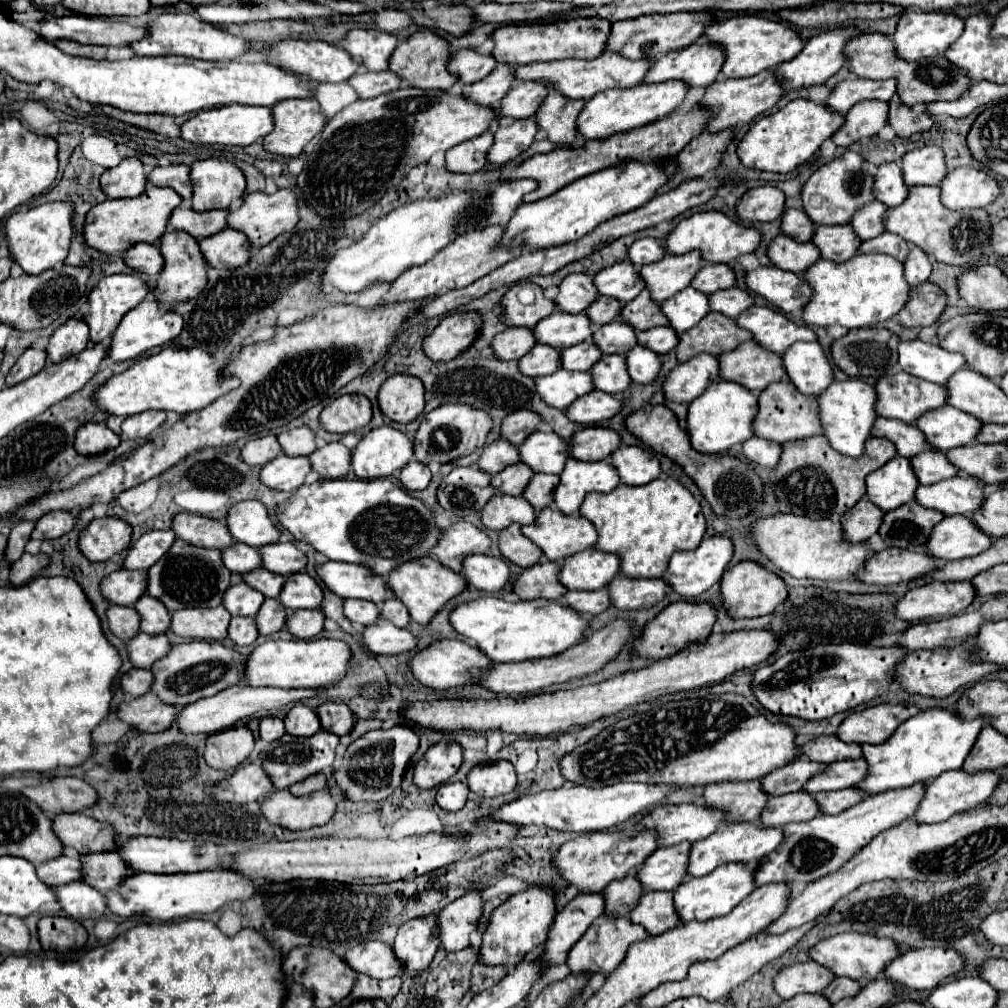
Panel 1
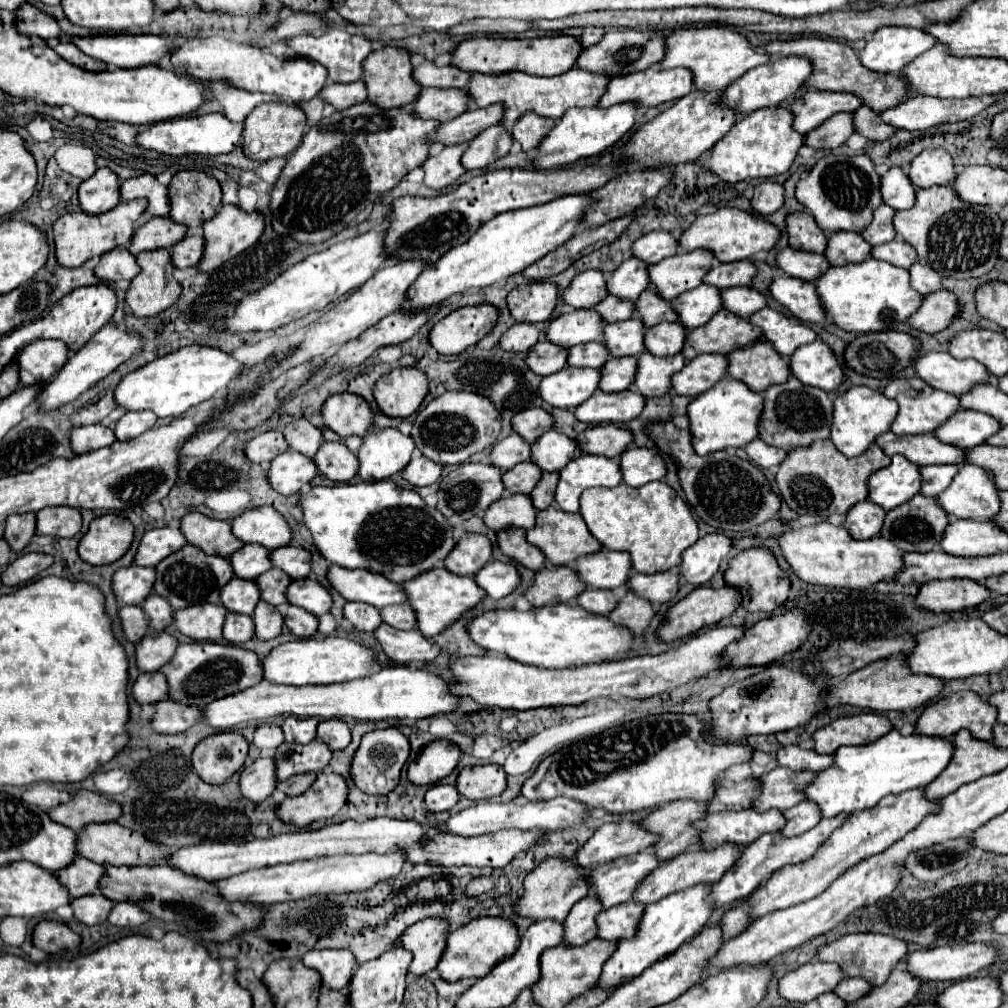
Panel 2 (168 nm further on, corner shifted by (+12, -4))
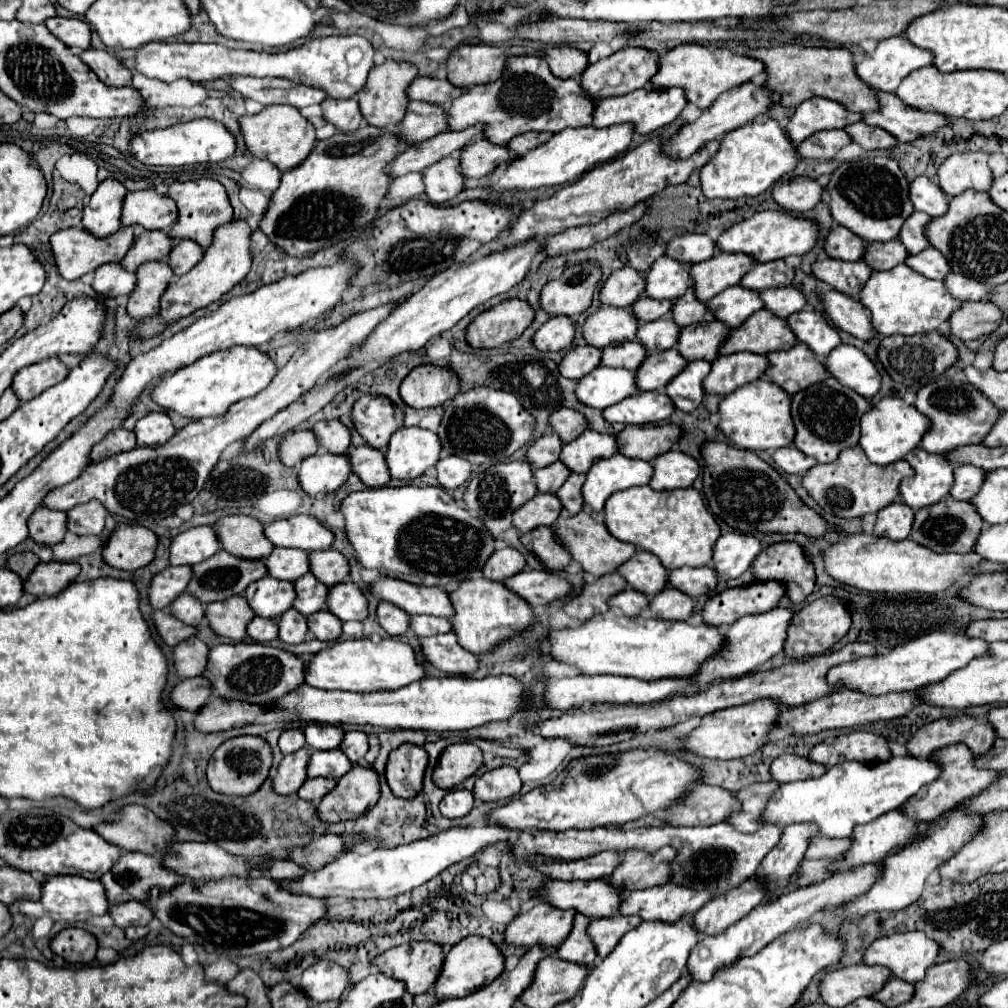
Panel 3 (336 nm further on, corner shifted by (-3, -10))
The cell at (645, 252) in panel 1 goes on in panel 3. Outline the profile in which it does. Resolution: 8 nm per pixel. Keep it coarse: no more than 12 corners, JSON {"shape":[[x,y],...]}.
{"shape":[[700,233],[680,235],[666,255],[688,265],[716,253],[714,241]]}

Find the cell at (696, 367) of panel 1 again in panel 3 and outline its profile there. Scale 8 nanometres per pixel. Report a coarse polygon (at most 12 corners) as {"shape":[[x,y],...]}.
{"shape":[[734,353],[712,361],[702,387],[728,395],[758,379],[764,355]]}

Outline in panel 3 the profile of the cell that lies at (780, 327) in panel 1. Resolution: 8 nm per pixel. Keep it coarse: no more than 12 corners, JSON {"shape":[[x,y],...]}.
{"shape":[[800,311],[786,321],[796,339],[824,359],[840,345],[820,313]]}

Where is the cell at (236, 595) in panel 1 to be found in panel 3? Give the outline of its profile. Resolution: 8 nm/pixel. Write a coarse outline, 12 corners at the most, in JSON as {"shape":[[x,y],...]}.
{"shape":[[264,577],[244,597],[258,617],[278,619],[292,607],[290,581]]}

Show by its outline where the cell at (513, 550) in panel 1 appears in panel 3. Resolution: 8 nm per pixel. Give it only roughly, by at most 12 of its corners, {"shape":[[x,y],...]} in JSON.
{"shape":[[550,527],[520,537],[550,571],[570,563],[568,551],[554,541]]}

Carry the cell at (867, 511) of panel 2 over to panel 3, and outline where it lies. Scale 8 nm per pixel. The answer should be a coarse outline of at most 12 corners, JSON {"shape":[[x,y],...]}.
{"shape":[[894,501],[878,511],[874,535],[906,539],[914,511]]}

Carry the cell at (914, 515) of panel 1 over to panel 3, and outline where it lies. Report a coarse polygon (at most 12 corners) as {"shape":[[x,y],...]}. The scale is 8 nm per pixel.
{"shape":[[950,495],[914,513],[910,539],[968,553],[984,521]]}

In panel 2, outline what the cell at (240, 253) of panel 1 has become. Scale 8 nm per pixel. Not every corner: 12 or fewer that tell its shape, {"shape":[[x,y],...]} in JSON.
{"shape":[[185,235],[171,249],[177,269],[197,267],[203,235]]}

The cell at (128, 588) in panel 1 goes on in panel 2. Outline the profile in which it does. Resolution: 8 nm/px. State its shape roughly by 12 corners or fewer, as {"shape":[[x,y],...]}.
{"shape":[[125,567],[113,577],[117,601],[143,605],[155,567]]}

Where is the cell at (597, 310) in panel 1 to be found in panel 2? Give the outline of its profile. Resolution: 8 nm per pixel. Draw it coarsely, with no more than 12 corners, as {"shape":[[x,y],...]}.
{"shape":[[609,295],[595,309],[607,323],[631,319],[635,305]]}

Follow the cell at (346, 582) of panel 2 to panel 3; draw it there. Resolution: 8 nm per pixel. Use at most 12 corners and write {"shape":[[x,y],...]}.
{"shape":[[380,577],[370,593],[408,615],[452,617],[448,593]]}

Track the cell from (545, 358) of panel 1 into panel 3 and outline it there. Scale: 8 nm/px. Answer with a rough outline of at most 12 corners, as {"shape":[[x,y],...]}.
{"shape":[[572,347],[560,375],[580,379],[600,365],[600,349]]}

